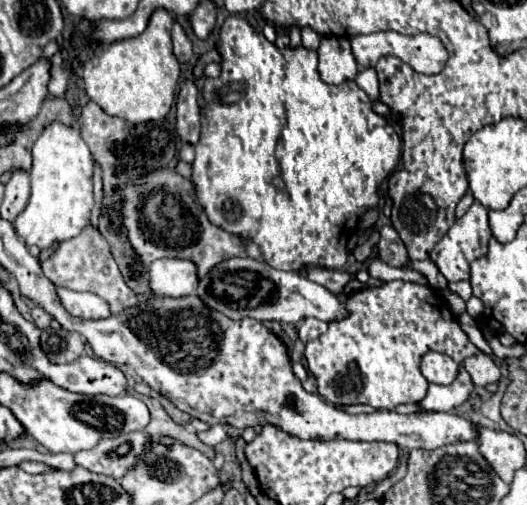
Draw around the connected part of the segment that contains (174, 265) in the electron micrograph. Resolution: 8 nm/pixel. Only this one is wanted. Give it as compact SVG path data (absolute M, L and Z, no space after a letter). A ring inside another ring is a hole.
M158 259L148 267L148 275L156 297L186 297L198 283L196 265L190 259Z

